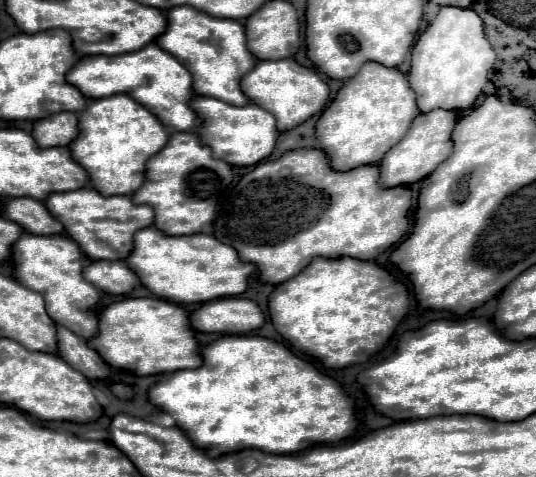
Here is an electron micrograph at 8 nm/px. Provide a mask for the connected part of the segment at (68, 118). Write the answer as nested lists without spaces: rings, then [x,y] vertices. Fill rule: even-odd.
[[[73,112],[51,114],[43,120],[33,122],[31,134],[41,148],[69,146],[71,140],[77,136],[77,116]]]

